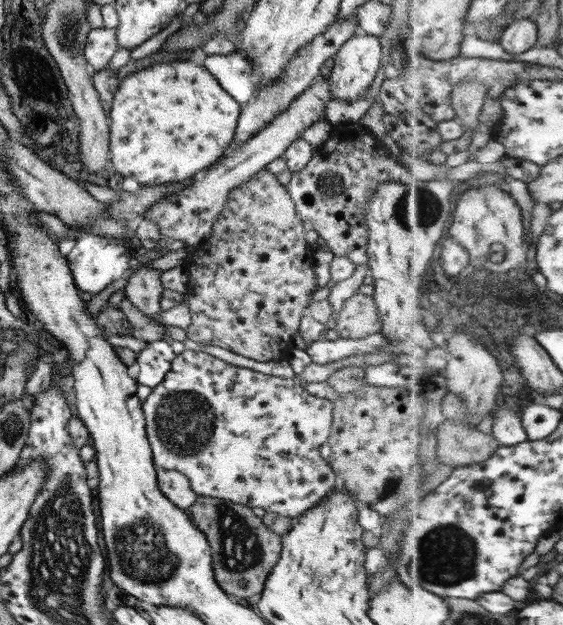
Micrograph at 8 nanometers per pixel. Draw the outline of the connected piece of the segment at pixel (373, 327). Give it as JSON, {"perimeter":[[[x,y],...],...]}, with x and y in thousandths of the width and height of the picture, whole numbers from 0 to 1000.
{"perimeter":[[[638,469],[613,478],[593,507],[600,539],[634,542],[673,531],[679,517],[664,485],[659,474]]]}

